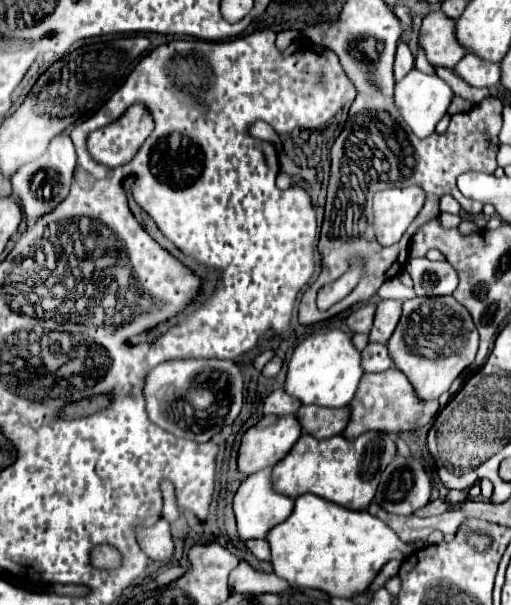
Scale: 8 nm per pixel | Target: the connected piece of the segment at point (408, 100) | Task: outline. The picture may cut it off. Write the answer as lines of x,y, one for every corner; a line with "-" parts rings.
416,68
410,70
404,80
396,82
396,106
398,106
400,114
404,116
406,124
412,128
412,132
418,138
426,138
426,136
430,136
434,132
438,120
446,114
452,98
454,98
454,92
442,78
424,74
424,72
416,70

